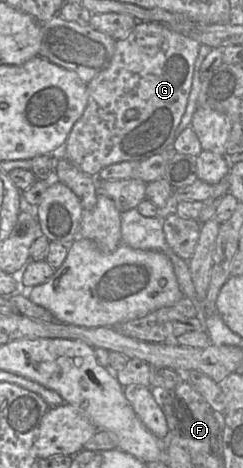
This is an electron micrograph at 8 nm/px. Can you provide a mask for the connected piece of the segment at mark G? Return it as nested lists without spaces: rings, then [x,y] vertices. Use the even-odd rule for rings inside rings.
[[[138,22],[124,39],[117,40],[108,68],[87,84],[88,102],[63,146],[64,157],[85,174],[96,177],[104,167],[125,161],[139,162],[172,147],[191,89],[194,62],[200,43],[158,22]]]

